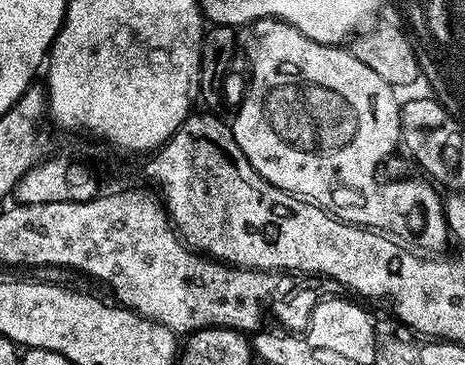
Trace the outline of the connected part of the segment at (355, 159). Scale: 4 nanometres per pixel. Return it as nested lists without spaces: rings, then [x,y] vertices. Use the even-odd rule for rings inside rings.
[[[264,17],[261,21],[255,21],[249,26],[250,32],[250,61],[254,64],[254,70],[250,73],[250,90],[246,93],[246,98],[242,101],[242,106],[238,109],[238,114],[232,120],[234,138],[244,151],[248,163],[262,178],[268,183],[272,183],[278,189],[283,189],[285,193],[293,193],[295,197],[302,198],[303,201],[310,201],[313,205],[318,205],[325,209],[327,213],[346,221],[350,225],[362,225],[365,229],[377,229],[379,233],[385,233],[397,239],[403,246],[414,251],[421,251],[430,255],[435,251],[442,251],[448,245],[448,230],[446,228],[446,211],[443,198],[438,198],[438,193],[425,180],[422,181],[378,181],[374,174],[374,168],[393,151],[399,148],[402,140],[402,114],[400,112],[400,97],[397,97],[395,86],[389,85],[372,67],[365,65],[359,57],[354,56],[349,48],[337,45],[321,45],[312,39],[308,39],[296,27],[292,27],[286,21],[280,21],[273,17]]]

